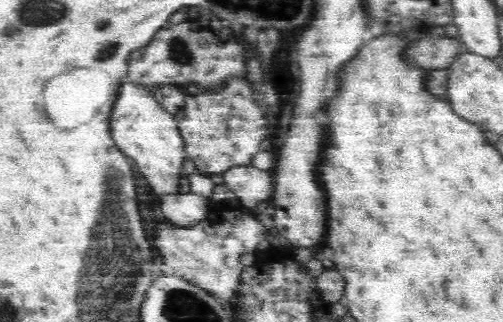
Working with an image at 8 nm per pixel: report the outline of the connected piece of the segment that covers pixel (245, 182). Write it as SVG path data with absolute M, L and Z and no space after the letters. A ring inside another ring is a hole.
M253 166L234 167L223 174L223 179L248 211L252 211L260 202L270 203L270 198L274 196L275 178Z

